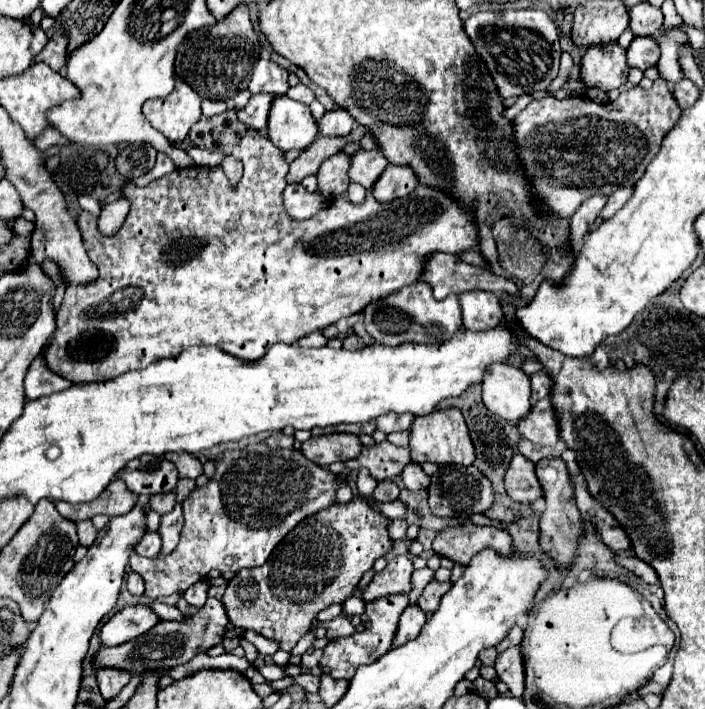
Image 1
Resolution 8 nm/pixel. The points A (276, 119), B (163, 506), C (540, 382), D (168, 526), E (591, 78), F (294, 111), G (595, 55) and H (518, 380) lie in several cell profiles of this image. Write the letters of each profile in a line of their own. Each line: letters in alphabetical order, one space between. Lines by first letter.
A F
B
C
D
E G
H

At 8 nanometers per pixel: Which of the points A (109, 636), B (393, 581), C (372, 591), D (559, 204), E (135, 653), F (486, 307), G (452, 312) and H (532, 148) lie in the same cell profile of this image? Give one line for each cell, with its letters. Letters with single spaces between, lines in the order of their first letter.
A
B C
D H
E
F
G

